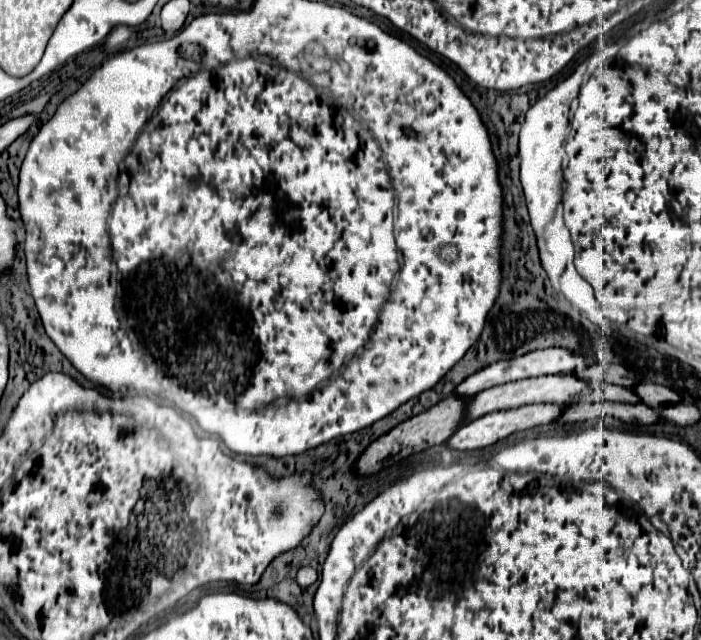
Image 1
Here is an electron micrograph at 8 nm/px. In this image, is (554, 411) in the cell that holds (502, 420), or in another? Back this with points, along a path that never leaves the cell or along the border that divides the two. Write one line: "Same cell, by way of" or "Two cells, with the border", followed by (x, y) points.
Same cell, by way of (528, 419)

